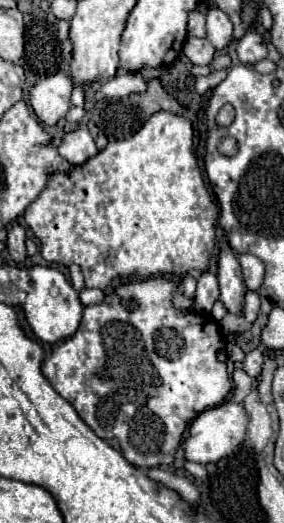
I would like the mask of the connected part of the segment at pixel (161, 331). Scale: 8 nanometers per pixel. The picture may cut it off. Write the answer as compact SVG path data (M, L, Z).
M145 278L117 286L103 302L87 306L73 338L59 342L43 362L43 374L51 386L77 410L83 422L133 466L171 466L183 442L187 426L205 410L223 404L233 390L227 364L217 356L225 350L221 330L207 314L175 308L173 294L179 286L167 278Z

